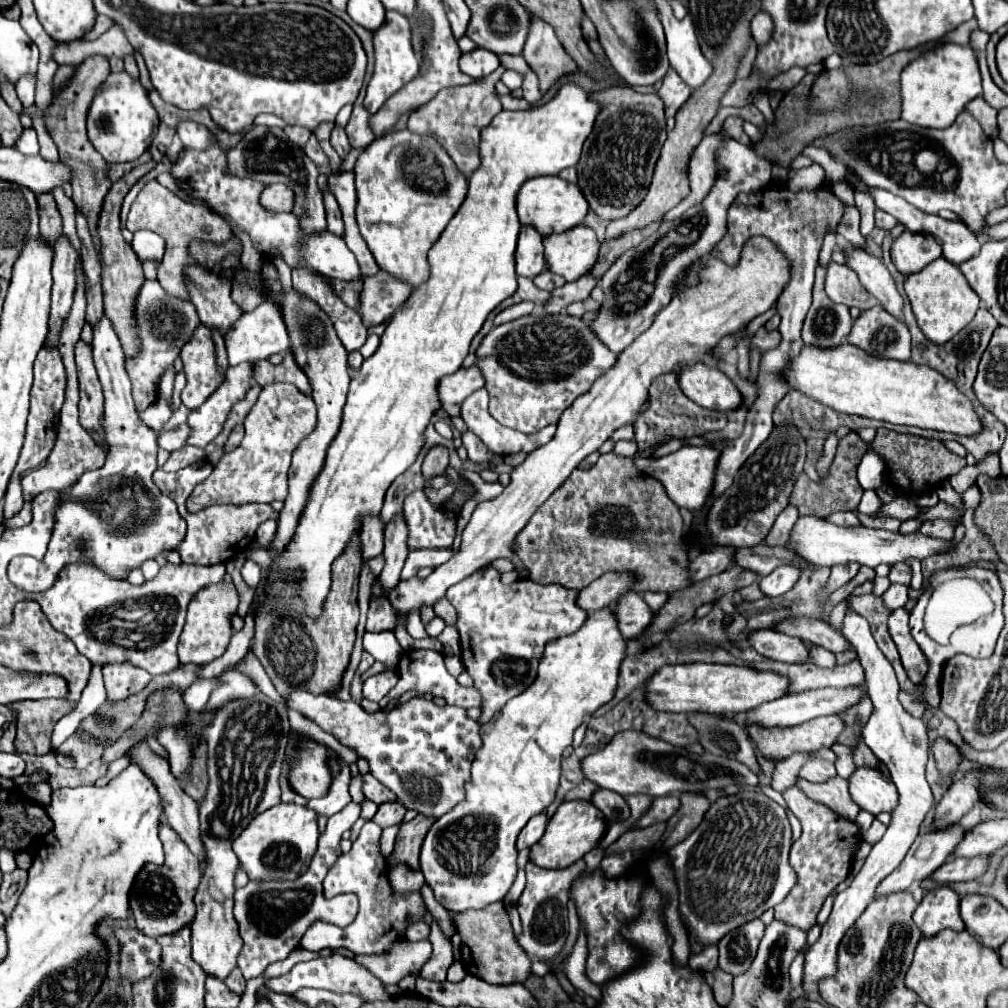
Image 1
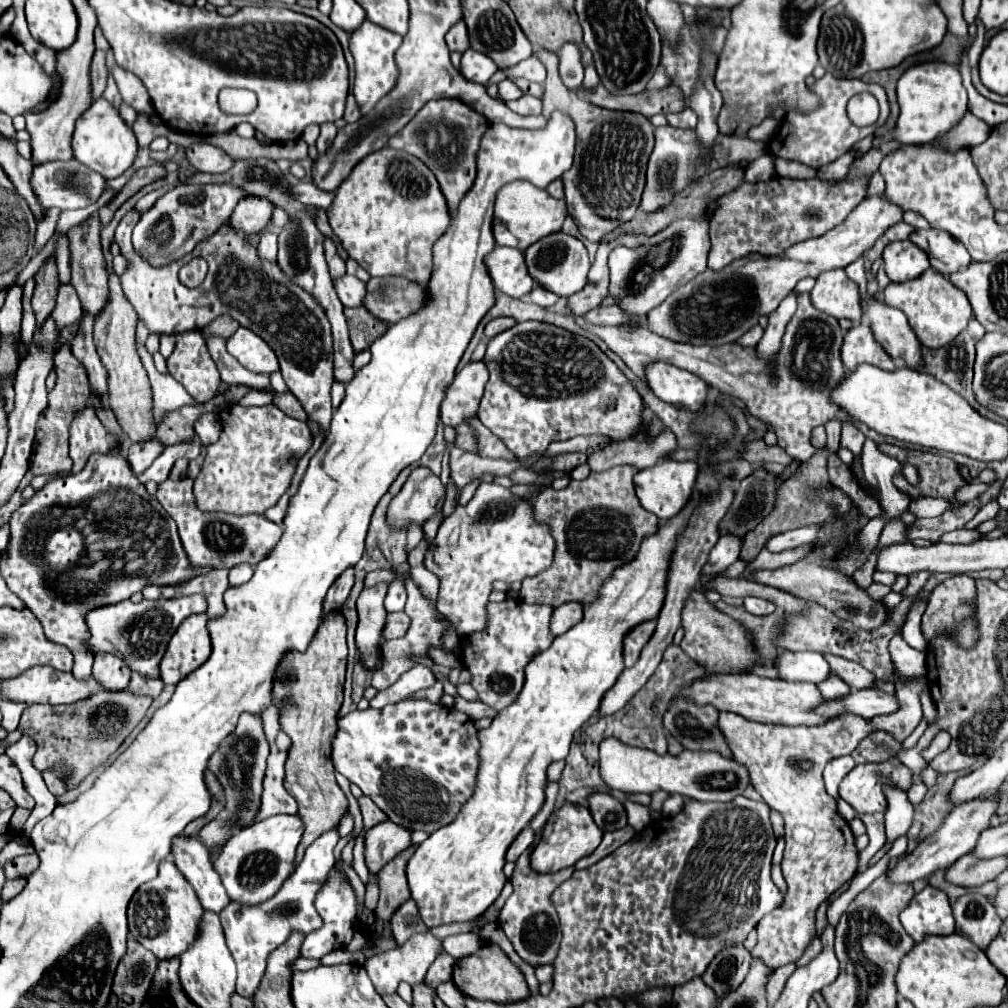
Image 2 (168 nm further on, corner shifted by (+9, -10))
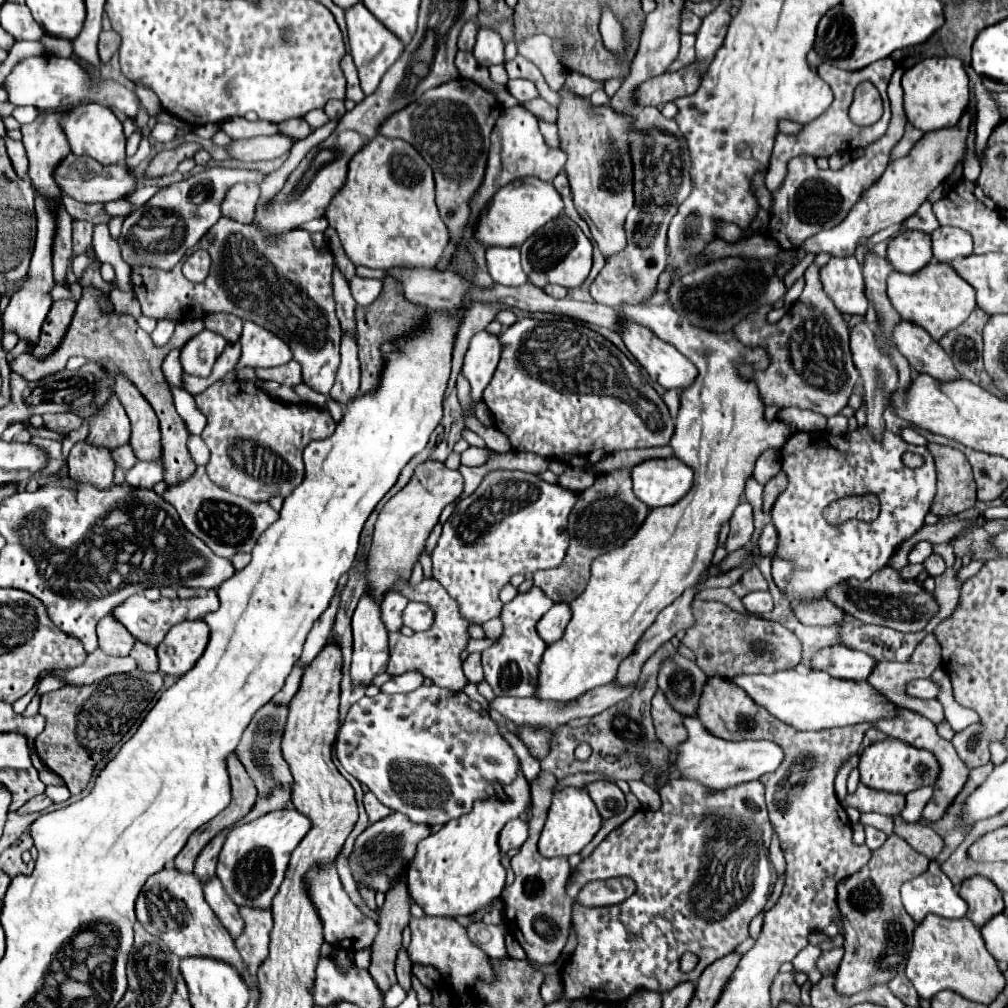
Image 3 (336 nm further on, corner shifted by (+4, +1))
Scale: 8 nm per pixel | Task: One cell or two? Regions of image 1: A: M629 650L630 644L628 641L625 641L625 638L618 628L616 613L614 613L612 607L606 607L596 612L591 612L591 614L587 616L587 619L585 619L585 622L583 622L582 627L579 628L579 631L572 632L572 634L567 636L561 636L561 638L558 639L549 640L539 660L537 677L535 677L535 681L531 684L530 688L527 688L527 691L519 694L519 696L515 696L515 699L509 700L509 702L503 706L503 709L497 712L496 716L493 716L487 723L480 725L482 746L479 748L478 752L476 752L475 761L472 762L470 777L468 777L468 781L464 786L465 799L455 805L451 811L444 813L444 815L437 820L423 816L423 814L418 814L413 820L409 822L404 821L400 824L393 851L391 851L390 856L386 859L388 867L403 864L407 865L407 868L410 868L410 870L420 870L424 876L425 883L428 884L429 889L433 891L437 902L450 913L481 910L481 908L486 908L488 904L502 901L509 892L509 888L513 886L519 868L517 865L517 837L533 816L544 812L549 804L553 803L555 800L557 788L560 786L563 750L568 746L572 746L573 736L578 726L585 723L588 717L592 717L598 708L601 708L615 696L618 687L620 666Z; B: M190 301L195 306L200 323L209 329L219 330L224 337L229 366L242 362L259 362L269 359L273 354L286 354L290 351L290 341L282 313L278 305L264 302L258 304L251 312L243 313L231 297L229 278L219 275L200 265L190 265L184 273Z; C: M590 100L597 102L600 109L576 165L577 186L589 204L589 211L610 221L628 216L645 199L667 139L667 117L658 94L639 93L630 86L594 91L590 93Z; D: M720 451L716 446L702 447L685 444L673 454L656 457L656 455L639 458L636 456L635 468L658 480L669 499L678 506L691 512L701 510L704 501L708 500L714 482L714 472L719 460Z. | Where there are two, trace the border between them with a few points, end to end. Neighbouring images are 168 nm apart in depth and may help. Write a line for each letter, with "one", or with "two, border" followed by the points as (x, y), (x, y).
A: two, border (435, 820), (427, 830), (420, 847), (418, 855), (419, 869)
B: two, border (244, 313), (229, 328), (224, 337)
C: one
D: one

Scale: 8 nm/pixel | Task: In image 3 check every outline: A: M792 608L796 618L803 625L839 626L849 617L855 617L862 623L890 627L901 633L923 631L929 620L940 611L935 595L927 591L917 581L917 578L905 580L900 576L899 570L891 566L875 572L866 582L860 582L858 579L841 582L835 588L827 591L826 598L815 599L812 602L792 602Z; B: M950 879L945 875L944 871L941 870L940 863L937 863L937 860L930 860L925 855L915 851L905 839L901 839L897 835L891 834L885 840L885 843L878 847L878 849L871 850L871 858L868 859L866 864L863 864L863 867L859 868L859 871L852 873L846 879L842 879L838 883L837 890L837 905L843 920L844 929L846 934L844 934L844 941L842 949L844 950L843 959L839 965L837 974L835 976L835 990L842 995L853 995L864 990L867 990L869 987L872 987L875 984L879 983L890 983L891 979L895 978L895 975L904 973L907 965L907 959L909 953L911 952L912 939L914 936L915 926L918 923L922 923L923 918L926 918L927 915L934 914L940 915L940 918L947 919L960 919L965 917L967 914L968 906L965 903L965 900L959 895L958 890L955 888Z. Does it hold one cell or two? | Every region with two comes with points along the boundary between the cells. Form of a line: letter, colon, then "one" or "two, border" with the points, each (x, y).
A: two, border (826, 598), (838, 606), (849, 616)
B: two, border (930, 860), (923, 872), (908, 880), (899, 889), (903, 908), (915, 924)

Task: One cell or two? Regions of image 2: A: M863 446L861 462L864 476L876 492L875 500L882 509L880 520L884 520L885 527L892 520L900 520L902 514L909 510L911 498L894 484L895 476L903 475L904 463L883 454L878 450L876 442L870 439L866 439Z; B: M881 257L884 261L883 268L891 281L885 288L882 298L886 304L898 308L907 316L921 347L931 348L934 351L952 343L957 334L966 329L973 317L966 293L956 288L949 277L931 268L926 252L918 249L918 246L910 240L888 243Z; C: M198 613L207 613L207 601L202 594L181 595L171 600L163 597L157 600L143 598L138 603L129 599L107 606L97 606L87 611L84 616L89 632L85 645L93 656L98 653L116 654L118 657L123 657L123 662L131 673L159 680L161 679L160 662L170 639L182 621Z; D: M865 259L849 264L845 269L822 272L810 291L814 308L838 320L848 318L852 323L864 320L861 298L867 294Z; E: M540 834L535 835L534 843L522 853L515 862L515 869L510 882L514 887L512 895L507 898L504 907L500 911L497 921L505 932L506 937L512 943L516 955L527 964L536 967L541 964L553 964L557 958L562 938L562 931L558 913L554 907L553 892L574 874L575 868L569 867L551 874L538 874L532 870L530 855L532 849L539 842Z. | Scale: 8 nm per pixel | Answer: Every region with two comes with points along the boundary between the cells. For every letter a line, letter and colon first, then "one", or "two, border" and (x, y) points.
A: one
B: two, border (930, 267), (911, 279), (891, 282)
C: one
D: two, border (844, 269), (844, 272), (858, 287), (857, 290), (861, 297)
E: one

